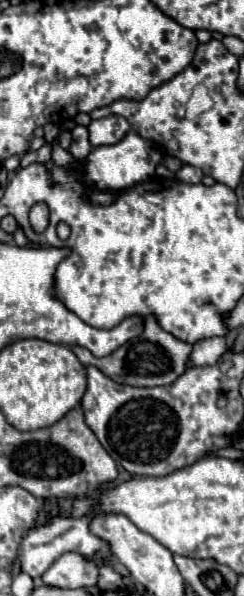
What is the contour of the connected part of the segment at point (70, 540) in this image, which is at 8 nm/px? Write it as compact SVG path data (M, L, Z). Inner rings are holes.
M93 513L81 517L81 519L73 519L73 517L55 517L51 519L47 525L43 527L35 527L31 529L23 541L21 541L21 549L19 549L19 563L21 563L21 571L25 571L31 577L41 577L55 561L57 557L61 557L67 551L75 551L81 553L85 557L93 557L95 551L99 549L107 549L107 545L95 537L89 531L89 521L91 521Z

